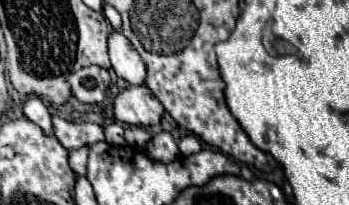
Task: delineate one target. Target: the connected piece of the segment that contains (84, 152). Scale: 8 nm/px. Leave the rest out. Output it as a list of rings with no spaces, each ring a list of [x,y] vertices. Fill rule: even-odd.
[[[83,145],[83,147],[79,147],[79,149],[69,151],[69,167],[73,169],[75,175],[85,175],[87,155],[89,155],[89,145]]]

